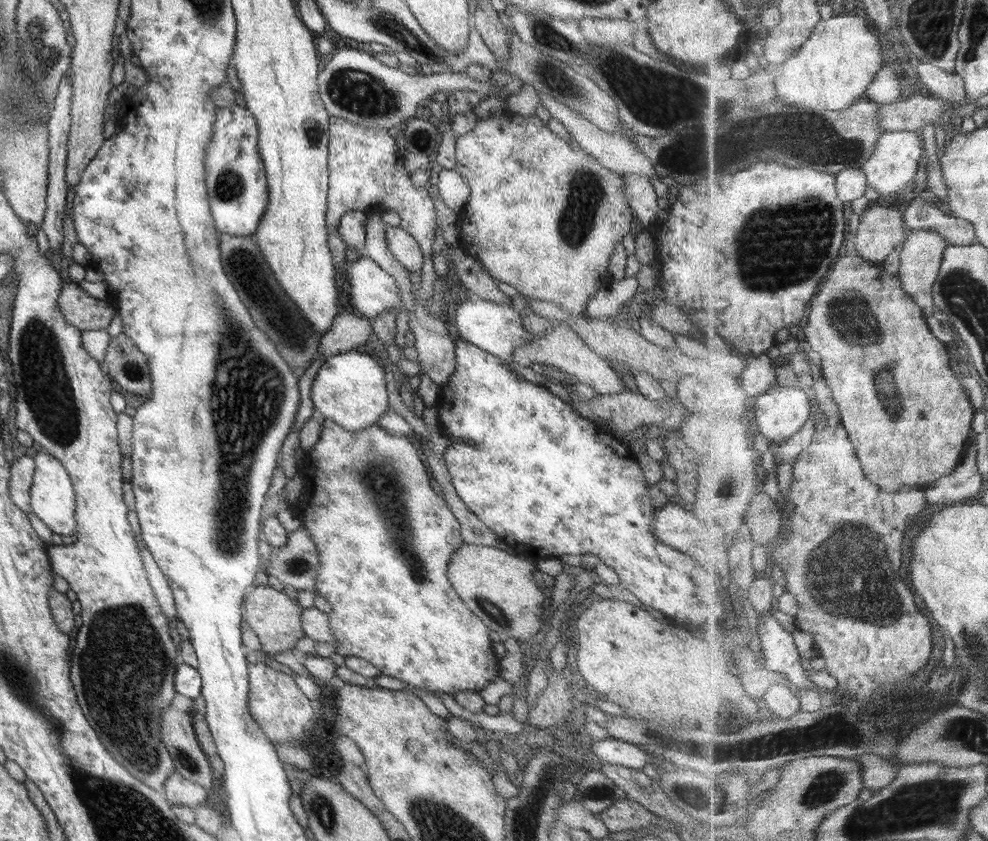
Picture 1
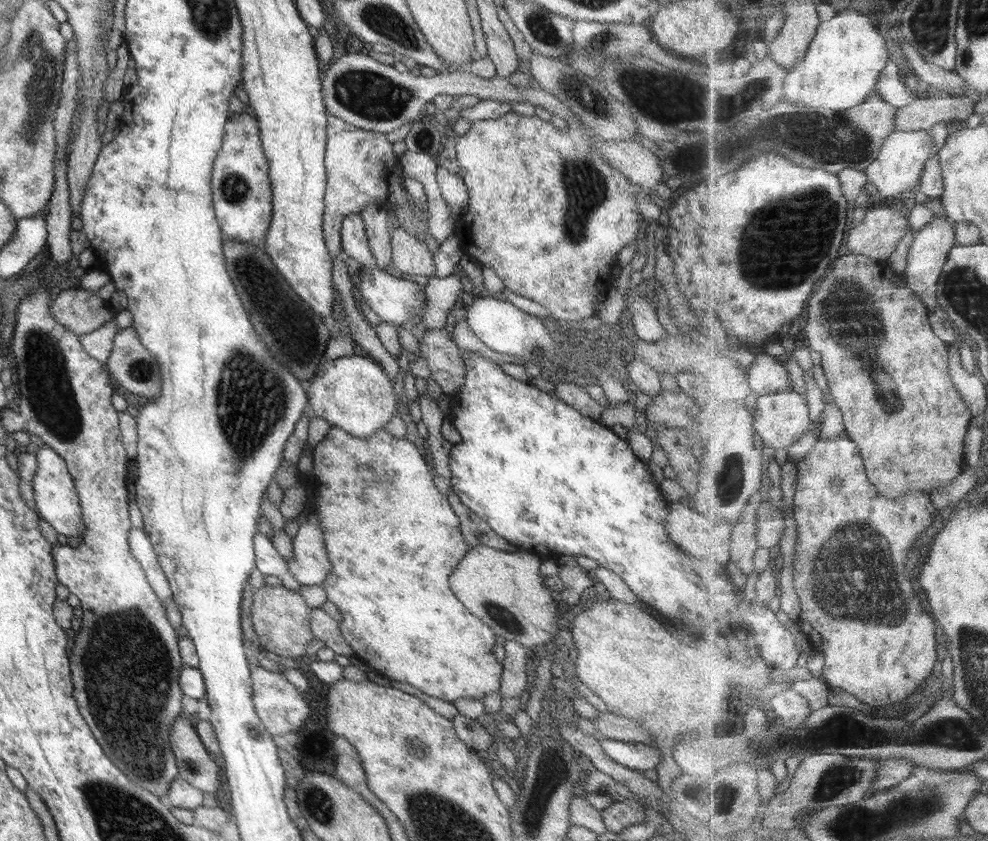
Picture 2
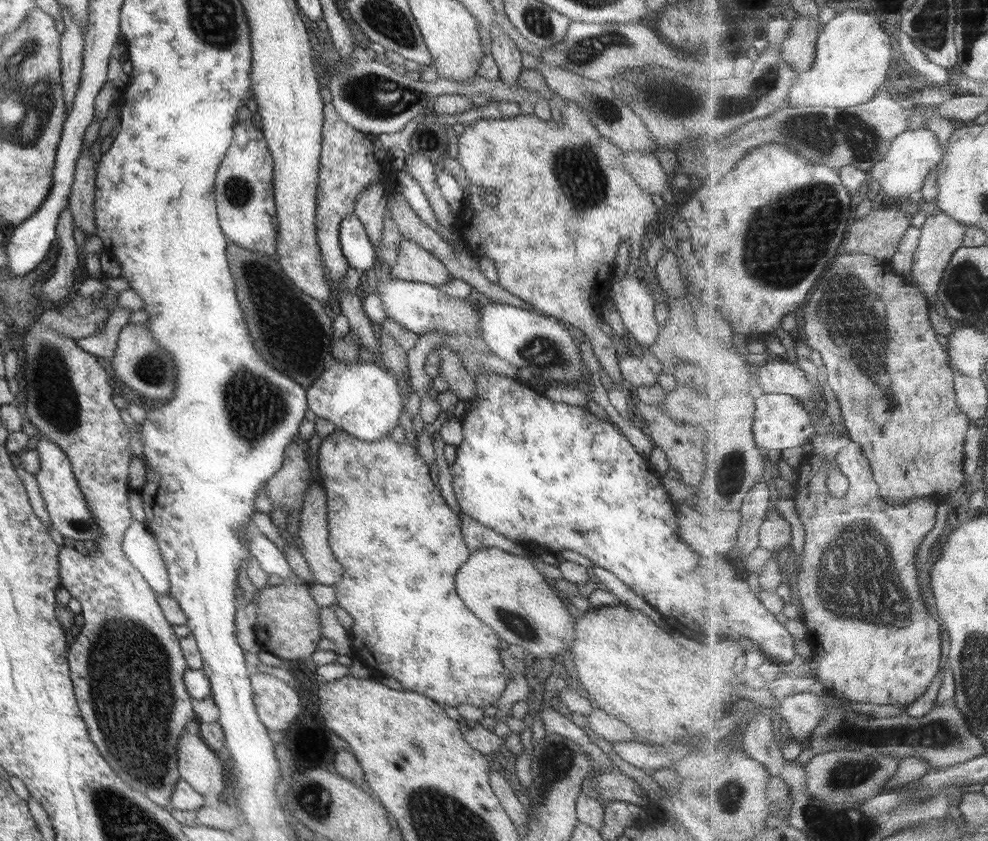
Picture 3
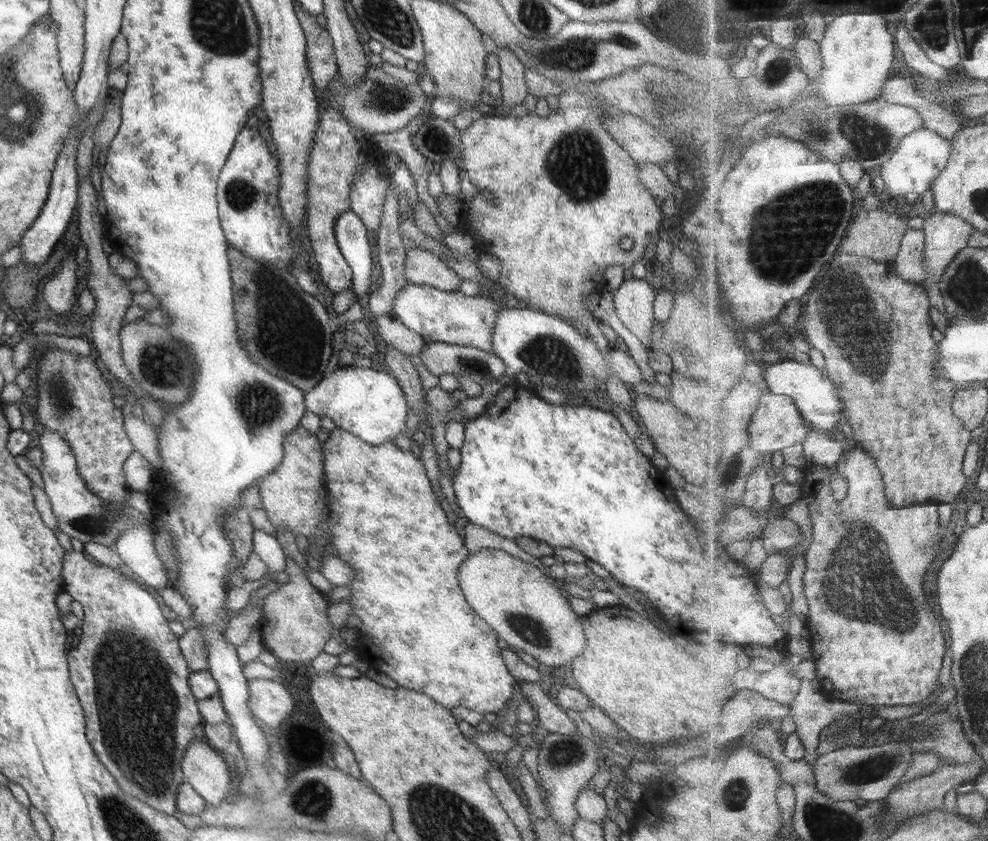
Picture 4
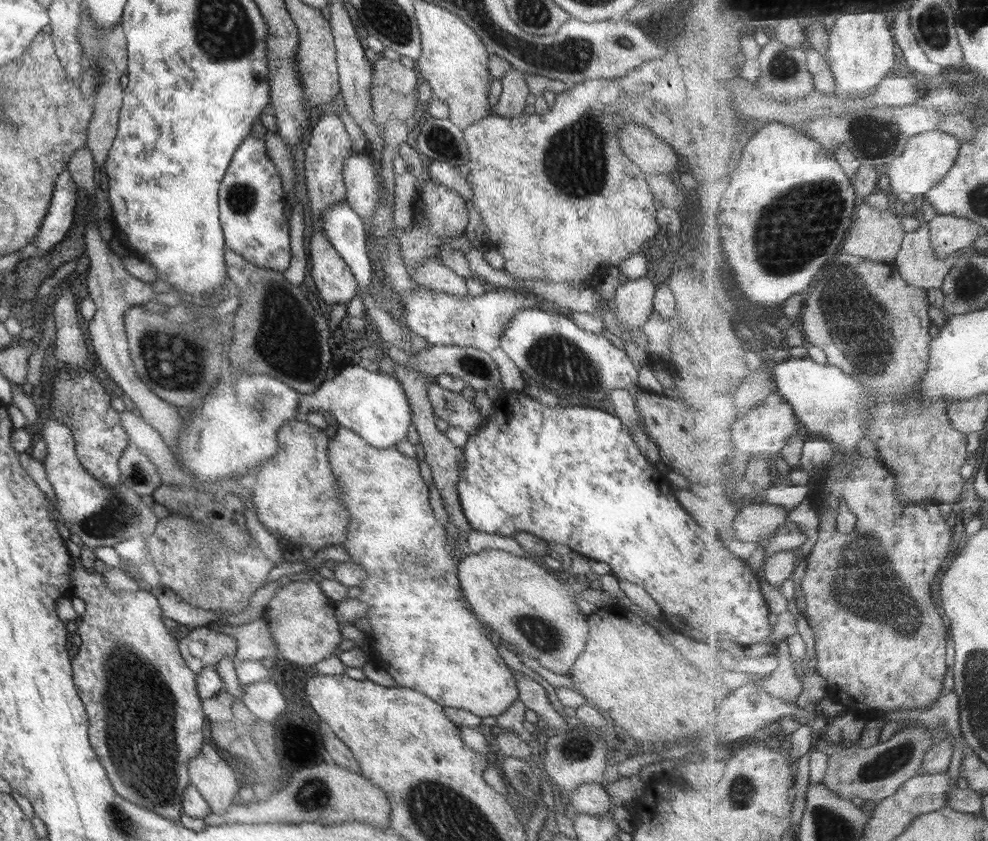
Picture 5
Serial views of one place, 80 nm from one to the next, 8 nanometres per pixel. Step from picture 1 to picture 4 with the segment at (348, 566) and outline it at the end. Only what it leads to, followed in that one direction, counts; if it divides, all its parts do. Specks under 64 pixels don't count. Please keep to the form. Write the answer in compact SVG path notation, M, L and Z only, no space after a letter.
M335 427L329 432L329 437L322 443L324 477L328 492L329 508L331 508L331 522L329 522L331 541L329 544L335 547L341 560L344 560L354 570L354 578L347 586L350 588L350 597L347 602L352 608L352 614L361 620L361 628L358 629L360 638L359 650L367 657L369 665L375 667L378 672L396 682L399 687L425 694L445 708L461 706L469 710L477 710L479 714L493 712L497 715L506 702L513 697L517 680L505 669L503 654L496 643L496 632L483 620L481 620L471 607L466 603L457 580L458 566L469 554L463 539L457 535L454 525L451 525L445 517L445 513L435 502L435 495L431 491L431 484L425 476L422 461L417 461L409 451L401 451L395 447L394 442L387 441L373 446L363 442L357 436L342 428Z

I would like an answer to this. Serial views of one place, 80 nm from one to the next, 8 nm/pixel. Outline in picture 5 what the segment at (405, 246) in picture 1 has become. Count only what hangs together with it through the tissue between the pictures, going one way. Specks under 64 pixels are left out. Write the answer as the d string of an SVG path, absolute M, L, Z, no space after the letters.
M435 257L417 264L411 281L419 288L435 292L461 297L468 294L464 280L443 266L441 260Z

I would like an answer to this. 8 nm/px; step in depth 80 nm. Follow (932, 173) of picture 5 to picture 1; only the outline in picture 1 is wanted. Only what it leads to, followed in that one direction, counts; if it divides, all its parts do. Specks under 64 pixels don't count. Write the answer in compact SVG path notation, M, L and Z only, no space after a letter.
M915 131L884 132L878 140L876 151L862 168L868 178L868 184L875 188L880 195L903 196L911 193L913 178L919 170L919 160L923 156L921 135Z

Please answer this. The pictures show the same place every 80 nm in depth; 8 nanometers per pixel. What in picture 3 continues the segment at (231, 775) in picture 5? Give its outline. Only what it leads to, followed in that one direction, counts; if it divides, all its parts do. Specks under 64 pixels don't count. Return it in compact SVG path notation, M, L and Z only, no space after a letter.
M193 728L183 731L177 741L177 768L180 779L201 797L219 797L224 784L224 764Z

